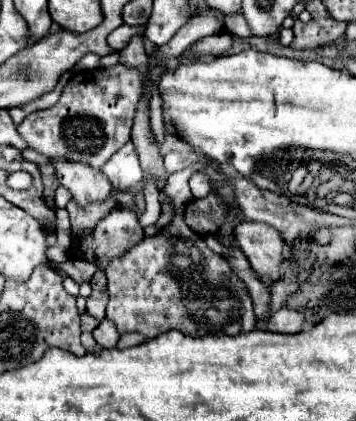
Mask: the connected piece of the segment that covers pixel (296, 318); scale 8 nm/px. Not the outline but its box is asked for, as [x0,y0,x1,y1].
[268,308,306,334]

